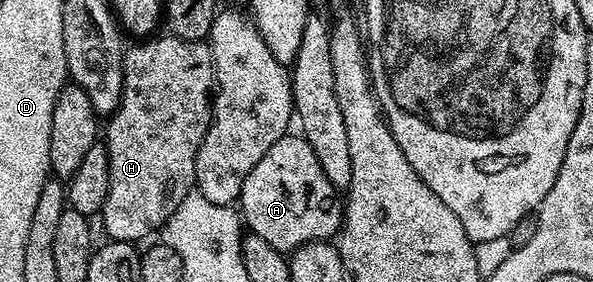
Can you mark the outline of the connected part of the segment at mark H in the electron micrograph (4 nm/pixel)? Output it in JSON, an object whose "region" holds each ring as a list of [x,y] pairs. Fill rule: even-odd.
{"region":[[[170,35],[156,36],[156,41],[148,40],[146,43],[135,43],[135,45],[126,50],[123,54],[123,98],[119,100],[119,105],[114,113],[110,114],[108,125],[105,125],[105,144],[107,154],[109,155],[109,195],[103,204],[101,220],[103,220],[103,229],[106,235],[113,241],[130,241],[139,243],[142,237],[147,237],[151,232],[162,230],[162,227],[181,207],[181,199],[185,195],[193,192],[195,183],[195,160],[197,151],[203,142],[203,136],[207,134],[207,126],[211,124],[211,103],[213,100],[213,82],[215,79],[215,61],[211,57],[211,47],[207,41],[182,41]]]}

